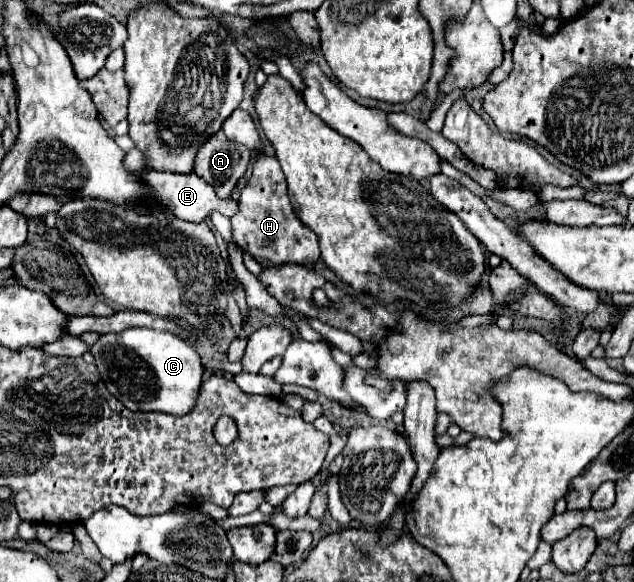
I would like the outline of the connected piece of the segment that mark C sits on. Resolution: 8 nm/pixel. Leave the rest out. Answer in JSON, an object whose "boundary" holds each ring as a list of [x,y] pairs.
{"boundary":[[[134,327],[120,333],[100,335],[90,353],[94,355],[94,363],[108,391],[130,411],[162,411],[182,415],[194,407],[204,367],[194,347],[178,335]]]}

